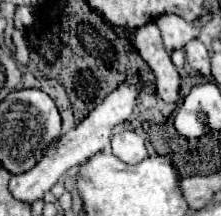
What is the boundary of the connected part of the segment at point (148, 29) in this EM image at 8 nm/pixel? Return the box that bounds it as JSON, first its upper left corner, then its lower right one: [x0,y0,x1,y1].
[135,22,179,102]

